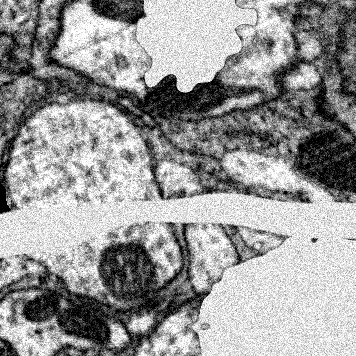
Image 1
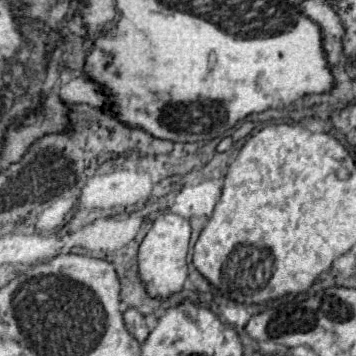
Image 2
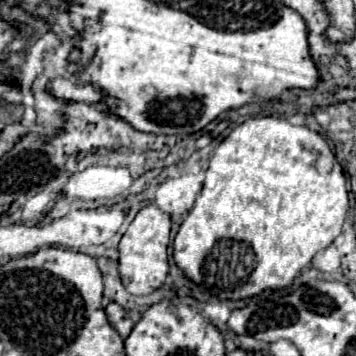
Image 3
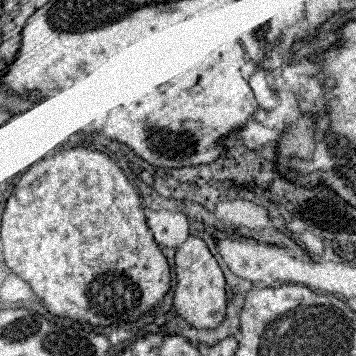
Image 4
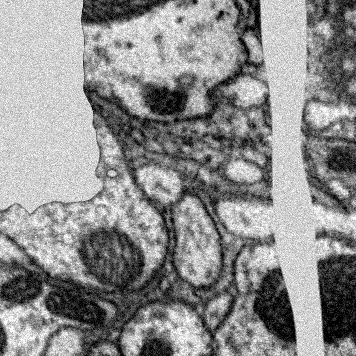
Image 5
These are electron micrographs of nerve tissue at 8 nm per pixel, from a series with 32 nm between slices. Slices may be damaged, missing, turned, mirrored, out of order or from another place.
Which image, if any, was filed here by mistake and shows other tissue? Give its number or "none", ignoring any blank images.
none

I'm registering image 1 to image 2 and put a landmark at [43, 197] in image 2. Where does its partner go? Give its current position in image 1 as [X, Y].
[332, 180]

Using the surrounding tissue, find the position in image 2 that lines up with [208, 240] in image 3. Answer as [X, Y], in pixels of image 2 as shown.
[226, 247]

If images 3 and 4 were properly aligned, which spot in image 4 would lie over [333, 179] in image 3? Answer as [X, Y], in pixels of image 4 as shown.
[14, 210]

